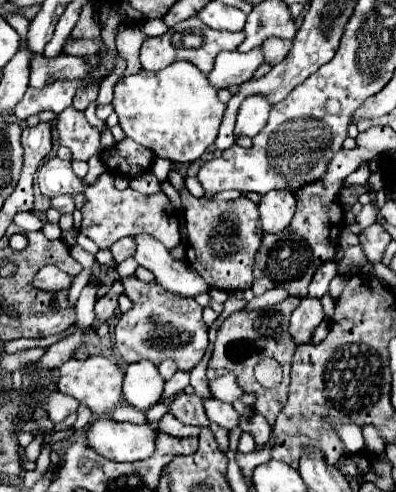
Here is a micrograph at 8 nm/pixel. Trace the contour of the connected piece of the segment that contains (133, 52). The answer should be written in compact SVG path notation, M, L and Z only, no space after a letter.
M123 23L117 31L117 51L127 59L127 69L123 75L129 75L129 73L135 73L141 69L141 63L139 63L139 47L141 47L141 41L147 39L141 31L137 31L135 25L127 25Z

